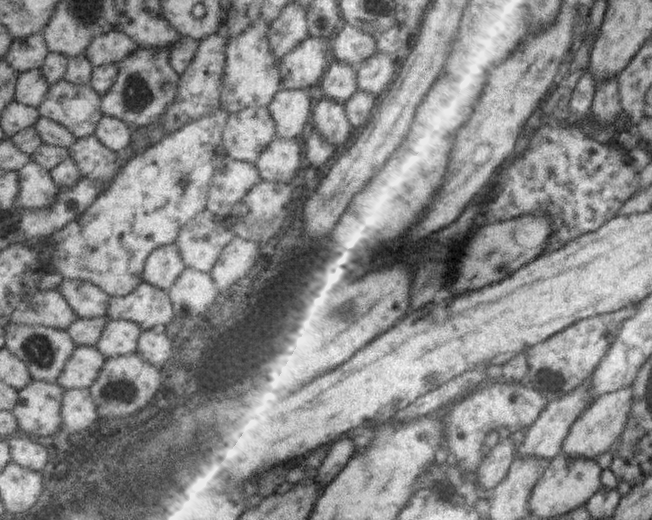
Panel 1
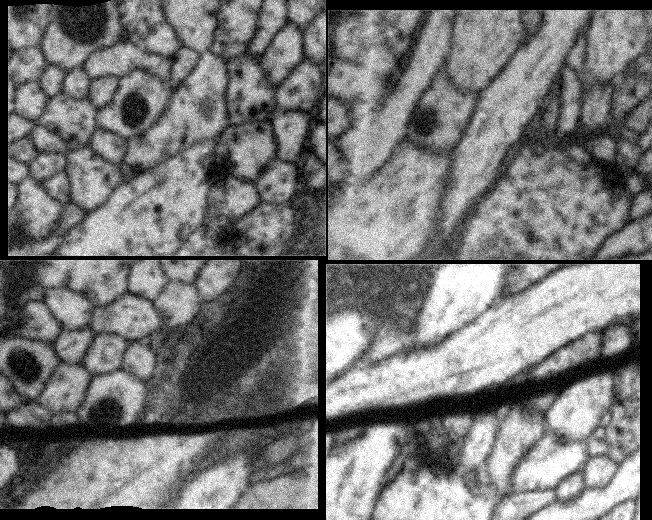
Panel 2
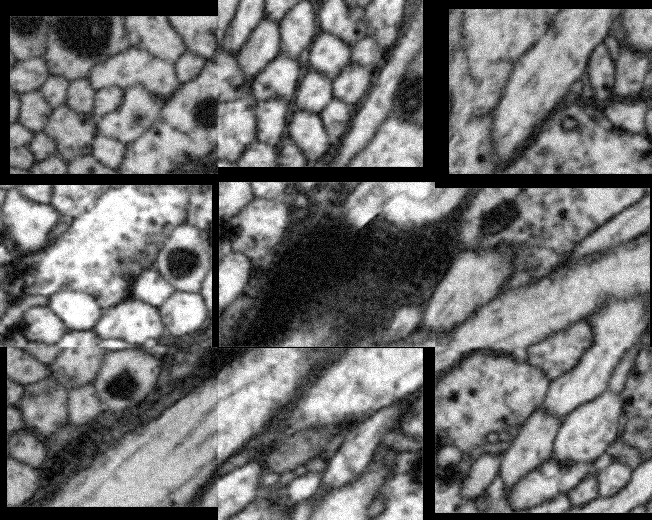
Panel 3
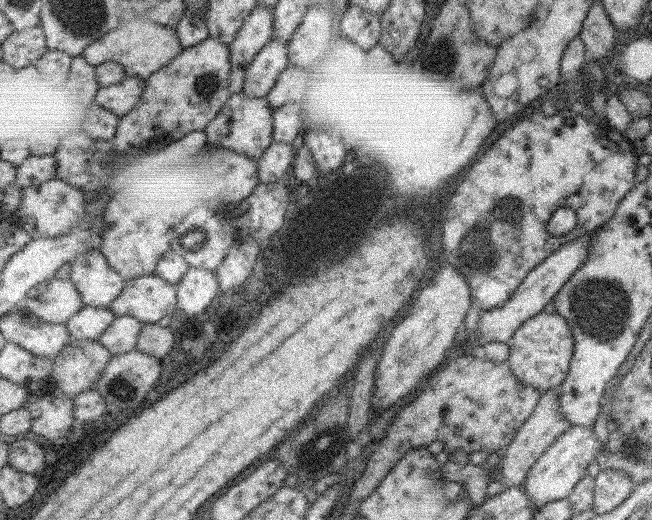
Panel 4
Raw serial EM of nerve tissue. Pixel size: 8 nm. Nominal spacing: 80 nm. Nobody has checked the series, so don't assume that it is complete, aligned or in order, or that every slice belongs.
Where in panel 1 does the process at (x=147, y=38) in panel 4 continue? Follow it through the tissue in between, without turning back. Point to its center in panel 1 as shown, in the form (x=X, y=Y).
(x=112, y=48)

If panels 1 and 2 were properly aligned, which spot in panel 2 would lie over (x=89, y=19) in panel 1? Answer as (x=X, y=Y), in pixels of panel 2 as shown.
(x=89, y=30)

